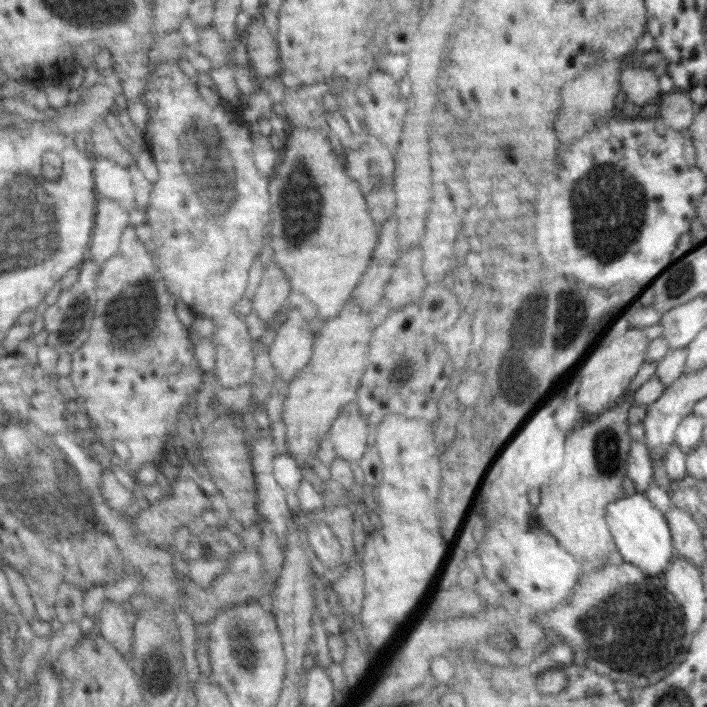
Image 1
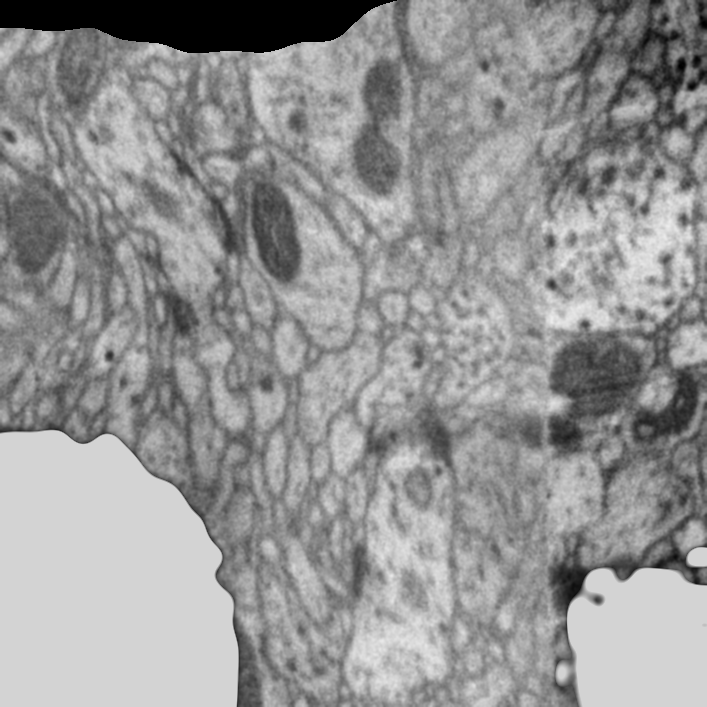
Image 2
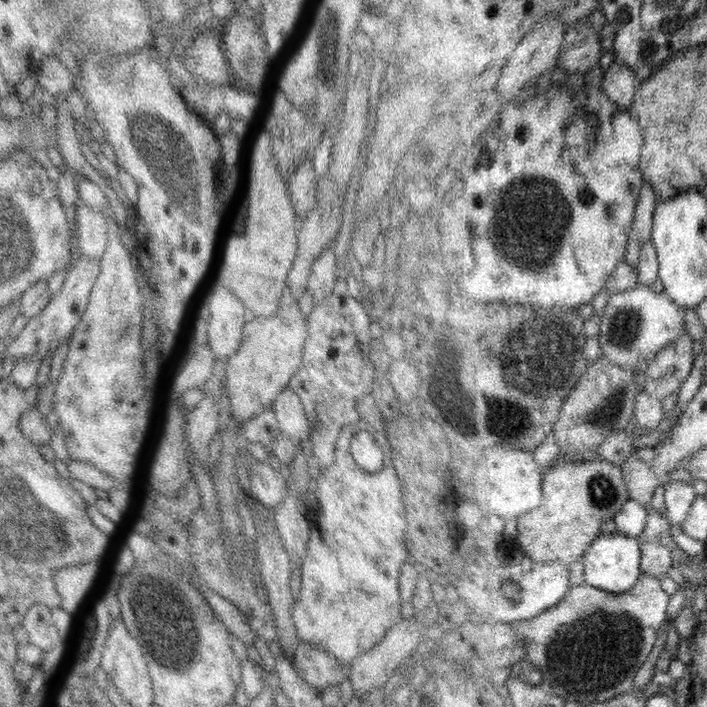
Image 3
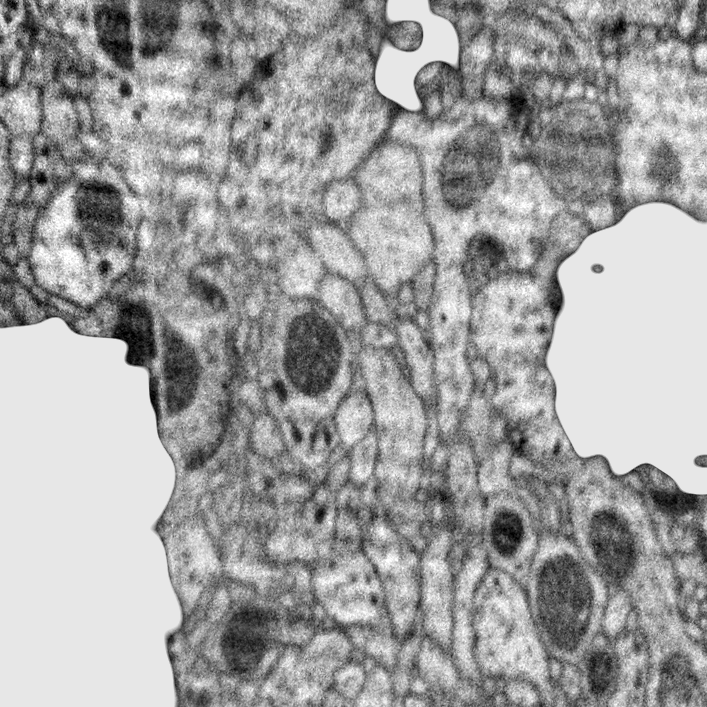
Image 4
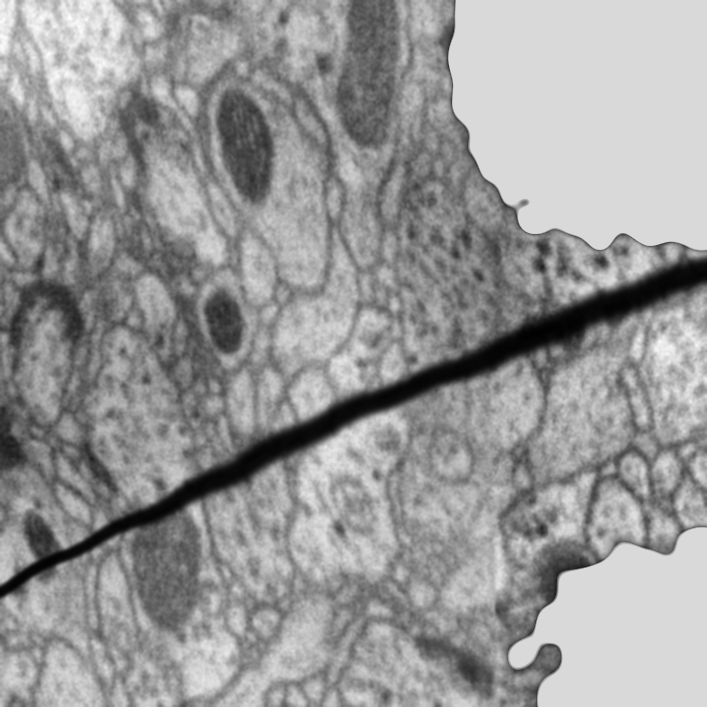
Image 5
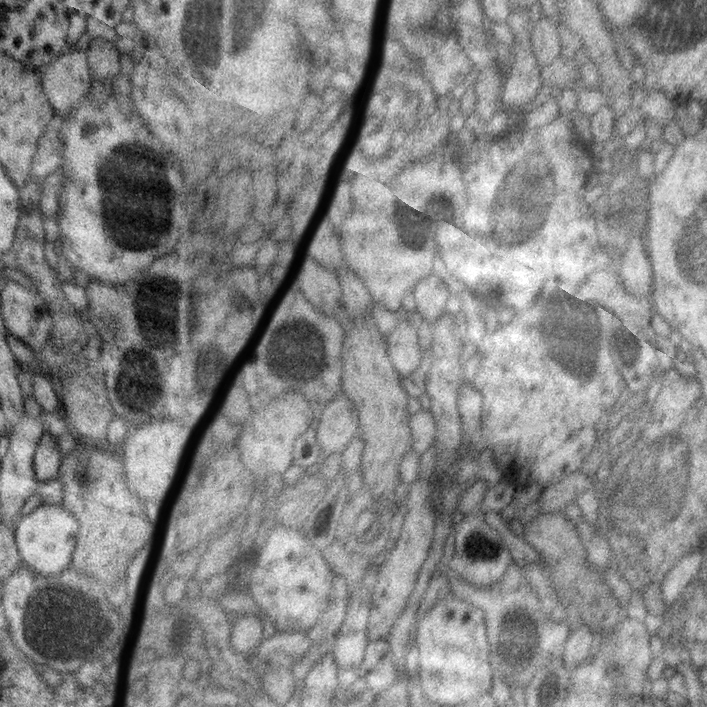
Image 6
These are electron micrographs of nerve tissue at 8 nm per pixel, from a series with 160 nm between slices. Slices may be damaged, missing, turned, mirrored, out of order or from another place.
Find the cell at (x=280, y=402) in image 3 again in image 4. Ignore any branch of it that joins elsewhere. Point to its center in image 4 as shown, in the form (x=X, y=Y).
(x=354, y=417)

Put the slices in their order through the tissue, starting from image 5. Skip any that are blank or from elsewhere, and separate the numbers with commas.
5, 2, 3, 1, 6, 4

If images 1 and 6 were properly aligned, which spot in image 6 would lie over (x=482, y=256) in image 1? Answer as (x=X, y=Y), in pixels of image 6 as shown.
(x=264, y=238)

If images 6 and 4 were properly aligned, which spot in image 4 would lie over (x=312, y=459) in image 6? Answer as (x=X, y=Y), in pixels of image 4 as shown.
(x=337, y=445)

